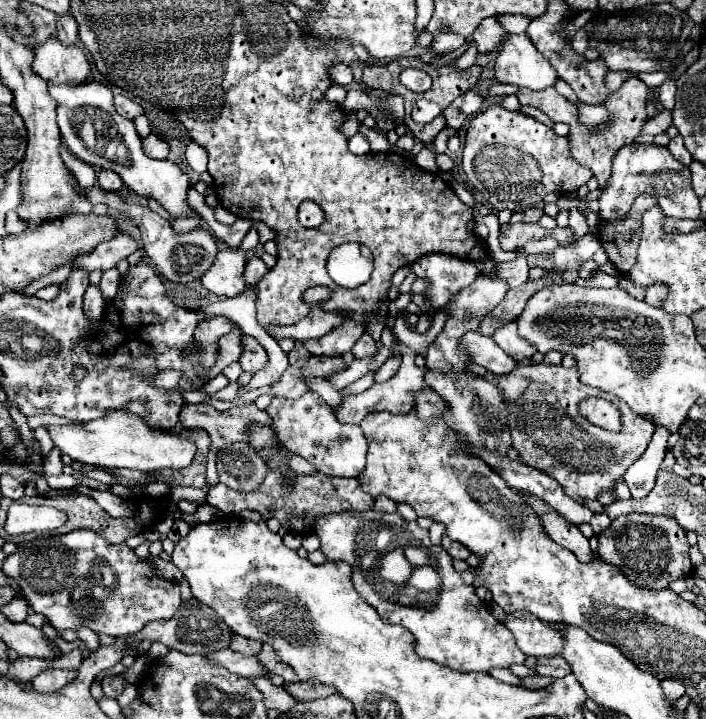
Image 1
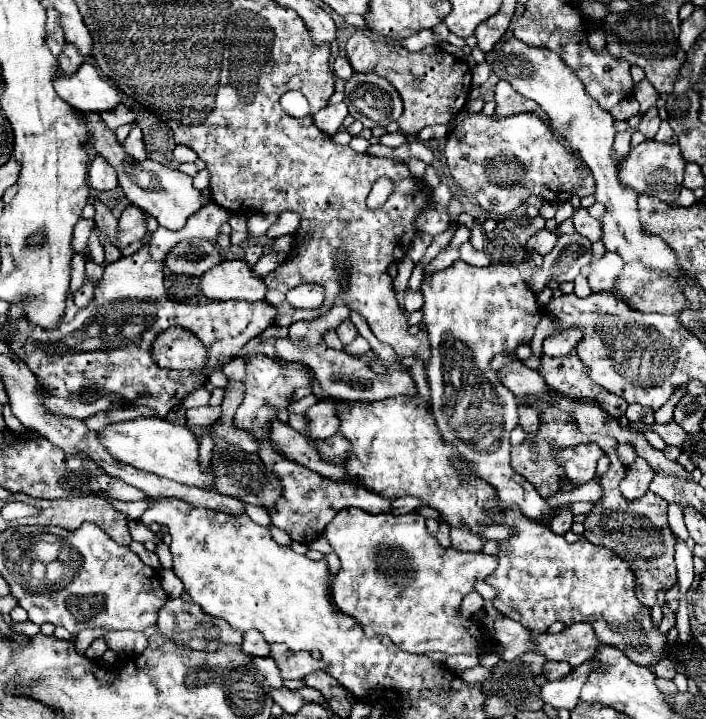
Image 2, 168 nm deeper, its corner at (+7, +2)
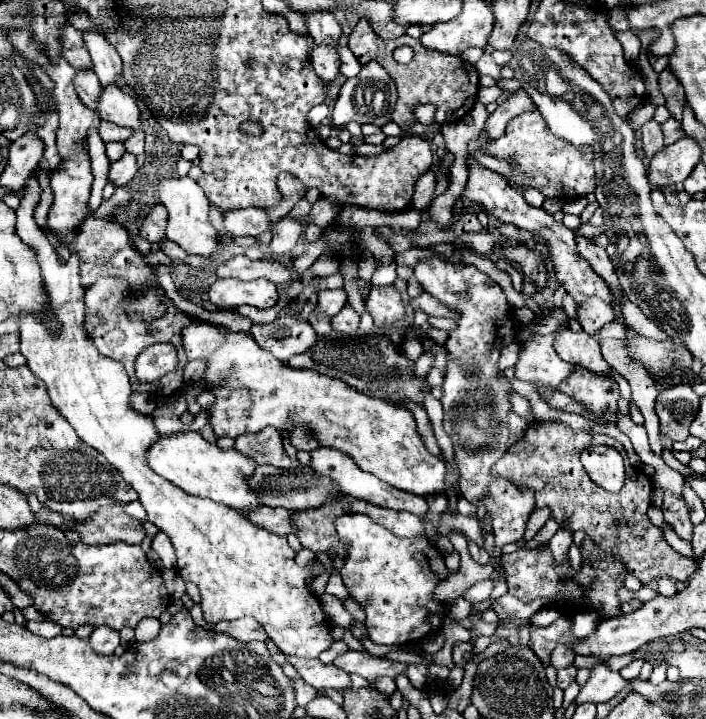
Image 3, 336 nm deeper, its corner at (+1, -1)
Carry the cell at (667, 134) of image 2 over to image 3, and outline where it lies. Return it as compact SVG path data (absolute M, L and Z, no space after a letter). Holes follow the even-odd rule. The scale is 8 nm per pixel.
M669 117L663 125L661 125L661 129L663 129L663 137L665 137L665 145L671 145L671 143L675 143L675 141L679 141L681 137L685 137L685 133L683 133L683 129L681 129L681 125L673 119L673 117Z

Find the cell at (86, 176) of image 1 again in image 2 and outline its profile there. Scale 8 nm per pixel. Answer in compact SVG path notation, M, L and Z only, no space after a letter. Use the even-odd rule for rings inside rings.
M93 200L93 206L95 206L95 210L97 210L97 216L95 216L97 226L107 234L109 242L111 242L111 244L115 244L115 242L117 242L117 240L115 240L115 232L117 232L117 218L113 216L113 212L109 210L109 206L107 206L105 202L101 202L101 200Z

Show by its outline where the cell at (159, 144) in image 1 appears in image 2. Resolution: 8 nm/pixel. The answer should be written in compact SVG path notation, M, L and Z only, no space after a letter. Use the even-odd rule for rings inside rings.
M135 126L131 130L131 134L127 136L127 140L123 142L123 148L137 162L141 162L141 160L147 158L147 150L145 150L145 142L143 142L143 132L141 132L139 126Z

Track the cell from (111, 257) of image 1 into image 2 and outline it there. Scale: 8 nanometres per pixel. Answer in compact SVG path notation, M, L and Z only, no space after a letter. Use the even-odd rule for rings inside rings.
M127 206L119 218L119 240L117 240L117 246L119 250L123 250L125 246L137 242L143 238L145 234L145 218L143 218L143 210L137 208L137 206Z

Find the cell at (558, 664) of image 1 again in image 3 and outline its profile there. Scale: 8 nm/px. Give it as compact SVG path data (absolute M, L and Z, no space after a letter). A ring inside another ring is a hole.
M573 665L559 669L559 675L557 675L559 689L567 689L575 681L575 675L577 675L577 667L573 667Z

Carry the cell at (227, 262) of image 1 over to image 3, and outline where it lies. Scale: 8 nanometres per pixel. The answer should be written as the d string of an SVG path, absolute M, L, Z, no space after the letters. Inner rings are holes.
M217 279L209 289L209 299L217 307L237 309L241 305L251 305L257 309L269 309L277 303L277 287L267 279Z

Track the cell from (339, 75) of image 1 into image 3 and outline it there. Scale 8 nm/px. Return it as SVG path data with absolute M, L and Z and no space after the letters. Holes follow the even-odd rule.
M347 45L337 49L339 53L339 61L341 61L341 73L345 77L355 77L361 71L361 63L357 61L357 57L351 53L351 49Z

